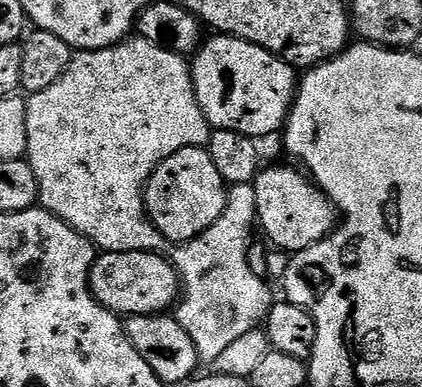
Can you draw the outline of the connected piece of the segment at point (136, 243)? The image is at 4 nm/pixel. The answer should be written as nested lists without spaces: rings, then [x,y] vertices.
[[[129,37],[123,43],[97,51],[76,51],[64,76],[54,81],[50,89],[28,95],[26,102],[26,158],[38,181],[39,206],[51,215],[57,215],[101,252],[166,252],[182,288],[182,298],[175,304],[174,317],[178,325],[190,333],[190,341],[194,341],[201,364],[211,365],[214,357],[220,356],[231,343],[238,341],[238,337],[246,337],[246,333],[257,330],[267,320],[274,296],[262,276],[254,273],[248,260],[248,234],[252,227],[254,231],[257,222],[255,206],[233,206],[224,212],[219,223],[210,225],[210,229],[189,243],[172,246],[146,217],[144,189],[156,167],[176,151],[187,147],[207,148],[213,133],[208,118],[198,105],[192,84],[192,68],[183,54],[139,37]]]

